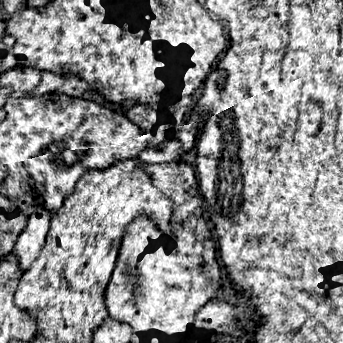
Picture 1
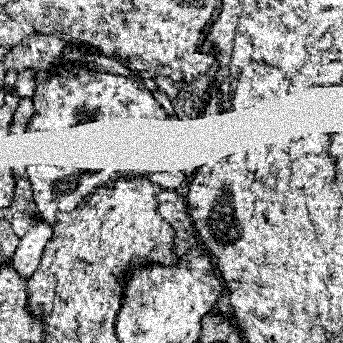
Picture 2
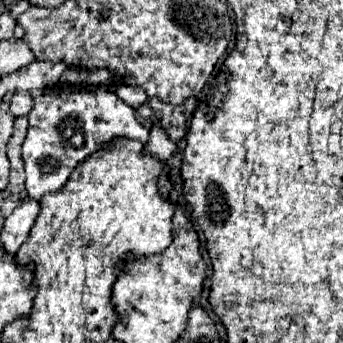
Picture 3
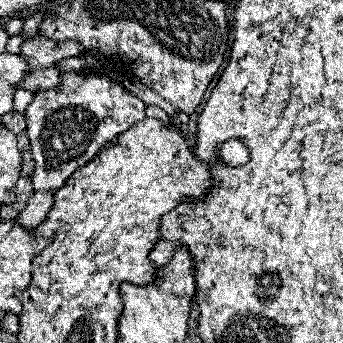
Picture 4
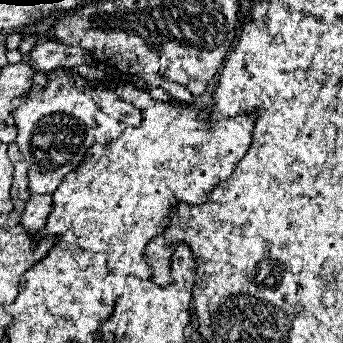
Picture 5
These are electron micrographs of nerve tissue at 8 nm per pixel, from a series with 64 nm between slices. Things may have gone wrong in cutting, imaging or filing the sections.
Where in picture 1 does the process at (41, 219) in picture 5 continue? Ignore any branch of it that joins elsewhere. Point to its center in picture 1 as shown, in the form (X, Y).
(30, 243)

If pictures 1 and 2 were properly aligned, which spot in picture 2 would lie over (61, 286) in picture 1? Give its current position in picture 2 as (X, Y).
(65, 308)

